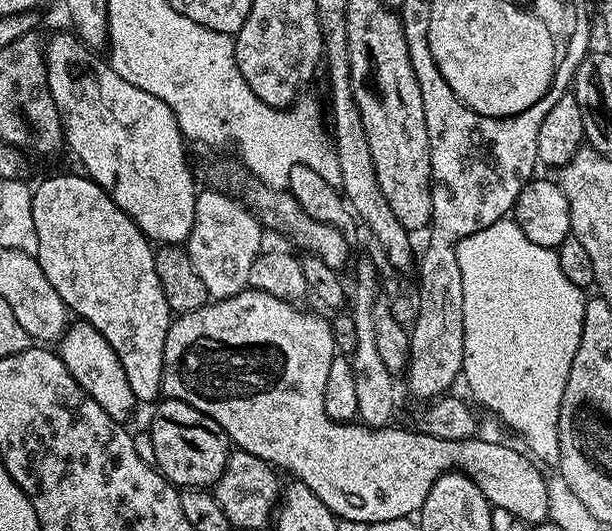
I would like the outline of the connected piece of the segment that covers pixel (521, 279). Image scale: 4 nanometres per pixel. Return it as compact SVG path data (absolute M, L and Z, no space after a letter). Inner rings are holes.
M510 217L496 221L476 233L472 233L467 239L461 239L458 243L458 260L460 261L460 277L464 277L464 365L462 366L461 378L464 383L466 379L471 393L488 410L495 411L512 430L522 433L524 442L557 442L560 405L564 401L564 385L568 385L568 369L572 369L572 357L576 357L576 349L580 349L580 337L584 329L584 309L588 298L587 292L583 288L572 285L572 281L568 281L568 277L564 277L555 248L532 245L532 241L528 241L528 237L524 237L522 230Z

